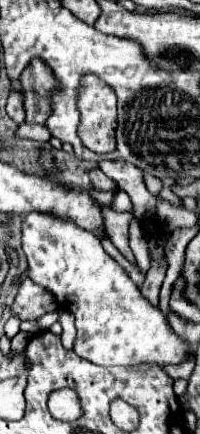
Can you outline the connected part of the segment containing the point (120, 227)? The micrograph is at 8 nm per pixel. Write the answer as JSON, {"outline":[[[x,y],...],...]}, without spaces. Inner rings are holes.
{"outline":[[[104,207],[104,221],[108,221],[108,233],[112,233],[112,243],[124,253],[124,257],[136,263],[132,249],[128,245],[128,227],[132,223],[132,213],[118,213],[112,207]]]}

